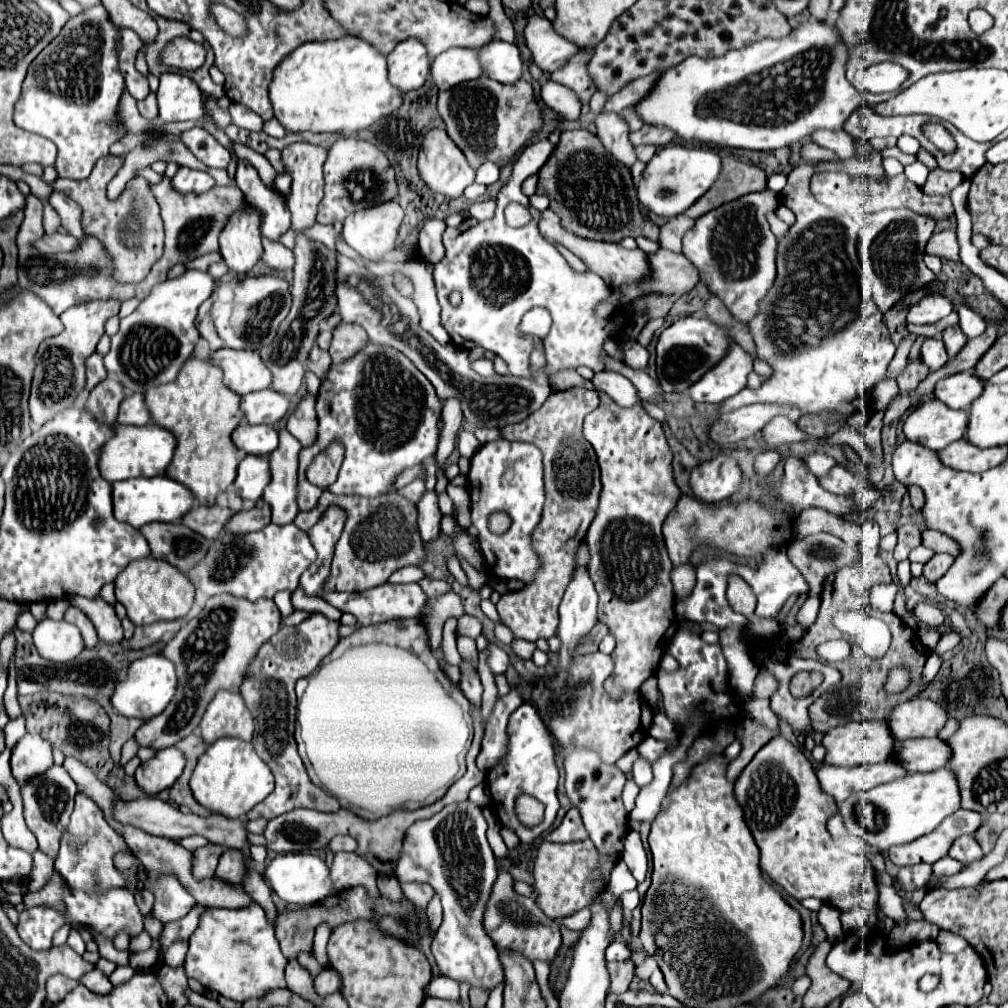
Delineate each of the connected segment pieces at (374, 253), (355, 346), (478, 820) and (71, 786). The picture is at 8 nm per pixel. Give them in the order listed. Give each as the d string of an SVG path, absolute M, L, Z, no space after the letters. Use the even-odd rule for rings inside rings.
M397 200L353 212L343 222L345 242L365 260L379 262L383 254L391 252L397 242L397 232L403 220L403 210Z
M343 322L341 326L335 328L331 348L329 348L333 364L341 364L349 360L349 356L355 356L361 348L365 348L367 342L369 342L369 336L361 326Z
M469 800L449 804L433 818L415 822L407 830L395 876L399 882L427 882L439 892L443 921L431 951L441 974L457 982L467 980L471 986L493 988L503 982L503 970L495 944L483 926L483 914L497 880L497 864L485 832L487 822L479 806Z
M53 766L43 774L43 784L41 784L41 776L35 776L33 780L27 780L21 786L21 800L23 800L23 808L25 808L25 822L29 826L29 830L37 836L39 840L39 850L43 850L49 856L57 856L59 850L59 838L63 834L63 830L69 824L71 812L73 812L73 798L77 794L77 786L73 782L73 778L67 774L67 770L63 766Z

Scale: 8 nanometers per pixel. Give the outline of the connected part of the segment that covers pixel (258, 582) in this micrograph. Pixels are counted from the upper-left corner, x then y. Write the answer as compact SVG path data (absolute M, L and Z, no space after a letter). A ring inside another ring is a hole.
M267 524L259 532L237 536L233 532L221 532L211 542L205 558L195 564L187 578L193 580L195 590L215 596L229 592L237 598L257 602L261 598L273 598L279 590L295 590L299 576L317 560L317 552L309 540L309 534L299 530L295 524Z

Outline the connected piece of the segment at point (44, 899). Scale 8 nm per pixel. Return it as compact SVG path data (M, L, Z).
M55 871L51 880L41 892L33 892L33 894L25 894L25 896L23 896L25 908L33 908L33 906L41 906L41 904L49 904L49 906L55 906L57 910L63 910L63 902L61 902L61 894L63 894L63 890L61 890L61 886L63 886L63 879L60 874Z

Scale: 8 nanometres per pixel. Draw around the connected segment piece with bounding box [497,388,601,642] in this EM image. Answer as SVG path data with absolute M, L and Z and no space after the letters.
M571 388L565 392L551 394L545 400L545 404L539 408L539 412L533 412L529 416L529 420L501 428L503 438L533 442L537 448L541 448L543 464L545 464L547 500L543 508L543 518L533 536L535 550L543 558L543 568L539 570L537 580L533 584L525 586L521 592L511 592L501 596L497 604L501 622L513 632L515 638L535 642L539 638L547 640L557 634L559 624L557 608L561 604L561 596L565 594L565 588L573 580L575 566L577 566L576 549L581 541L577 534L583 522L579 504L581 500L587 500L587 510L597 510L599 504L601 480L599 480L597 456L593 452L593 446L581 434L583 418L589 412L593 412L597 406L599 406L597 392L585 388Z

